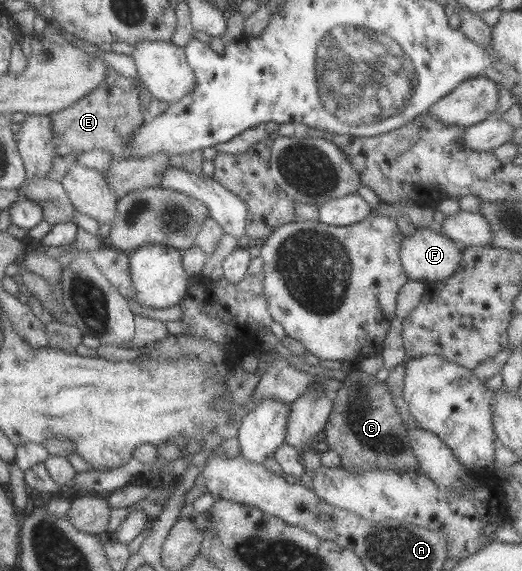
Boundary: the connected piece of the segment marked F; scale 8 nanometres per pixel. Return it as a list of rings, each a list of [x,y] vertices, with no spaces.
[[[416,228],[407,238],[402,238],[399,258],[407,279],[423,280],[427,284],[442,281],[454,275],[461,263],[461,249],[455,241],[444,234],[436,234],[429,228]]]

